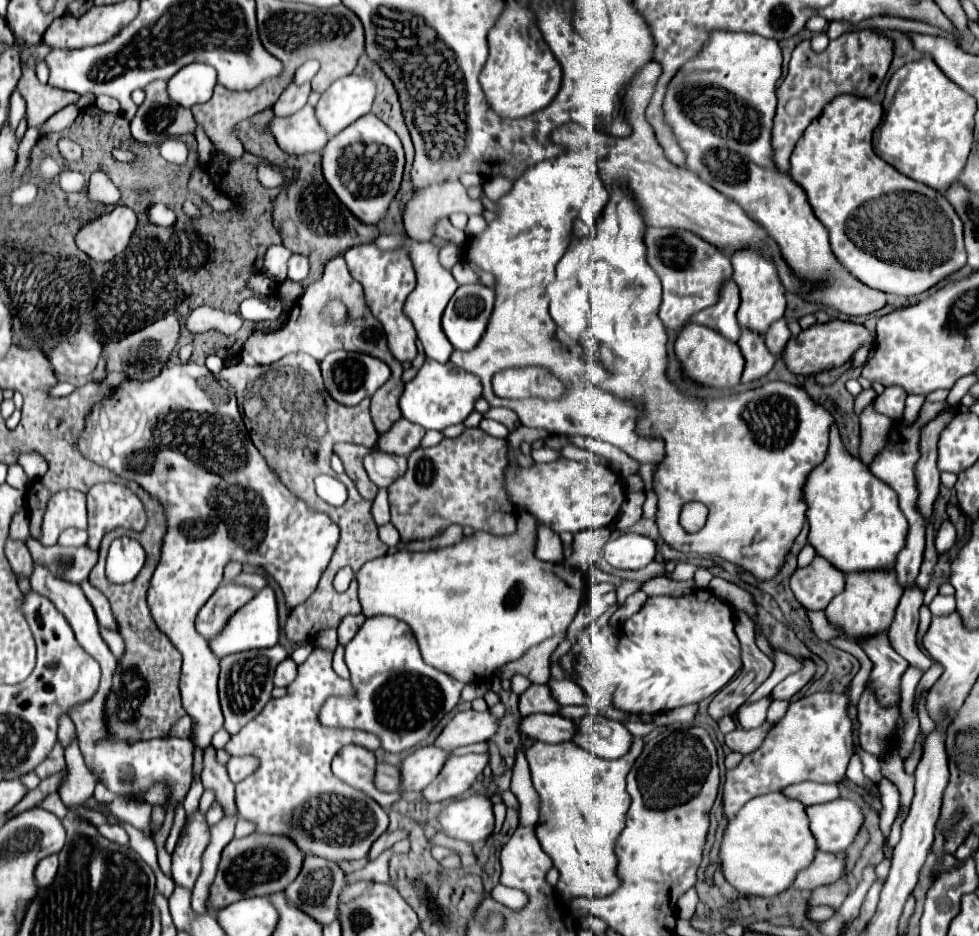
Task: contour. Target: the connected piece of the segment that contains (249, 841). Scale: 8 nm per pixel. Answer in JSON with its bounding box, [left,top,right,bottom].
[208,833,304,909]

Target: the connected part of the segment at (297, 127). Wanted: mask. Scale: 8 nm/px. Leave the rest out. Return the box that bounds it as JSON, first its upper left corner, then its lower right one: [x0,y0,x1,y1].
[270,105,330,155]

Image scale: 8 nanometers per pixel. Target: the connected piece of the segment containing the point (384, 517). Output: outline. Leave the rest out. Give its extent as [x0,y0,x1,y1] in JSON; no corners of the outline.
[372,489,390,525]

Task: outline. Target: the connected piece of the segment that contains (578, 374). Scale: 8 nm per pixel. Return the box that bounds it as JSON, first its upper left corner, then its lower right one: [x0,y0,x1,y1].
[450,149,664,463]

